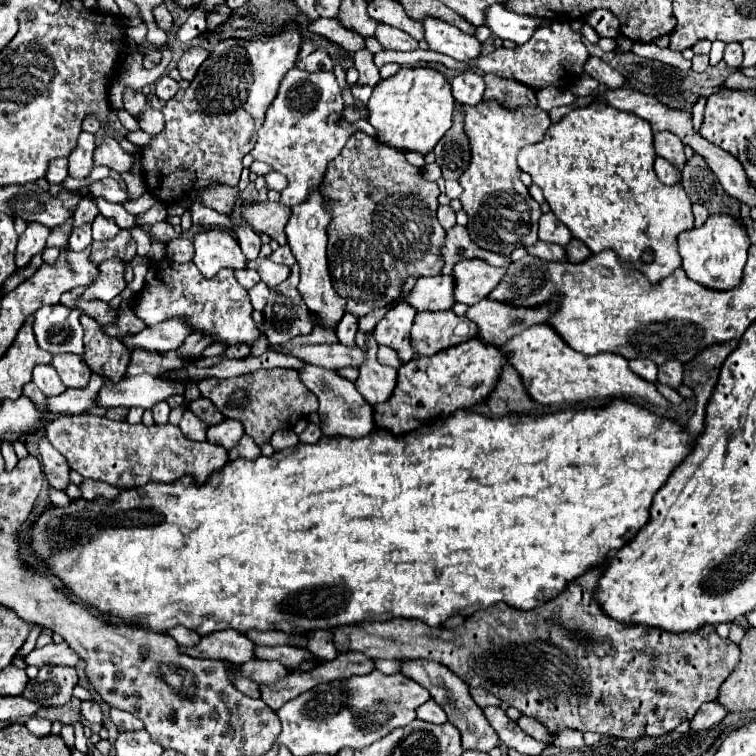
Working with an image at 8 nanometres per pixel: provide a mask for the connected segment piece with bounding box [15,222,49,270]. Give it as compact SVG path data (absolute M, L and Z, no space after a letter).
M27 224L27 230L19 236L19 242L17 242L17 250L15 250L15 264L17 268L25 268L31 258L41 252L45 248L45 240L49 236L49 228L43 228L41 224Z

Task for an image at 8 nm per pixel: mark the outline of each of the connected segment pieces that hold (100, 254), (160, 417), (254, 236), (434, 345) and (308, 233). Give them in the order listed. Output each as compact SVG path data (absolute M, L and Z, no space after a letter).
M121 230L111 240L93 242L91 244L91 256L89 256L89 260L93 264L101 264L103 260L109 260L109 258L121 258L121 260L129 262L129 260L133 260L135 250L137 250L137 246L135 246L131 234L127 230Z
M167 402L155 404L155 408L153 408L153 418L155 418L155 424L165 424L165 422L167 422L167 418L169 418L169 412L171 412L171 408L167 406Z
M235 226L233 230L235 230L237 242L239 242L243 254L247 256L247 260L255 260L259 256L259 248L261 248L259 234L253 232L249 226Z
M453 310L421 312L413 322L411 344L417 356L433 356L475 336L475 324L471 324L471 320L467 320L465 316L455 316Z
M315 188L315 192L307 198L305 204L299 204L299 208L293 208L293 214L287 222L287 238L289 238L289 246L291 252L295 256L295 260L299 262L299 294L303 296L307 308L311 310L313 316L313 324L321 326L325 330L335 330L339 320L345 314L345 304L347 300L343 300L343 296L339 296L333 288L329 270L327 270L327 224L329 224L331 216L323 206L323 196L319 196L319 190Z

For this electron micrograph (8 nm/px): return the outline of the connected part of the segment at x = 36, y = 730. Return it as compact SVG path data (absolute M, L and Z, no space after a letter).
M31 716L27 722L25 722L27 730L35 736L47 736L51 732L51 722L47 718L37 718L37 716Z

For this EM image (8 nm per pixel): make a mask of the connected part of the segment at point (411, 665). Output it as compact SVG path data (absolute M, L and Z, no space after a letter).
M409 660L409 662L401 662L401 672L407 674L417 684L423 684L423 688L429 690L431 698L445 710L449 722L455 724L461 732L463 750L489 752L491 748L497 746L497 736L495 736L495 732L491 732L491 728L483 716L483 710L473 702L473 698L467 690L467 684L463 684L463 680L459 680L459 676L455 676L449 668L443 668L439 662L433 662L433 660Z

